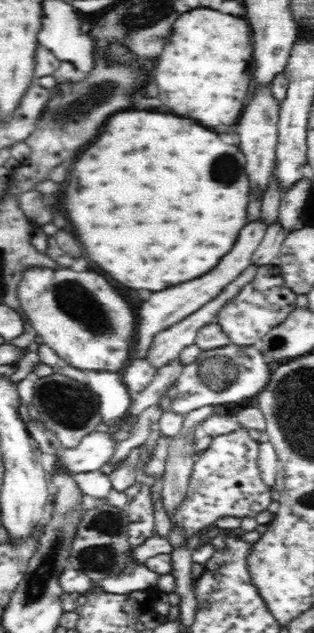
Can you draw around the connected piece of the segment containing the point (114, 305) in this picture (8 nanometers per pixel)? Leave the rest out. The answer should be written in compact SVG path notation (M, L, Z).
M60 267L53 270L49 270L49 268L27 269L27 272L23 273L23 278L21 278L19 282L18 299L24 310L24 315L27 316L29 323L37 332L37 335L39 334L39 336L41 336L42 342L50 346L69 366L82 371L92 370L119 373L132 359L131 354L137 335L138 316L133 314L133 308L131 308L131 306L139 306L139 304L129 304L129 302L127 302L123 296L119 296L119 294L115 292L115 288L113 288L103 276L99 276L97 272L75 272L75 270Z

